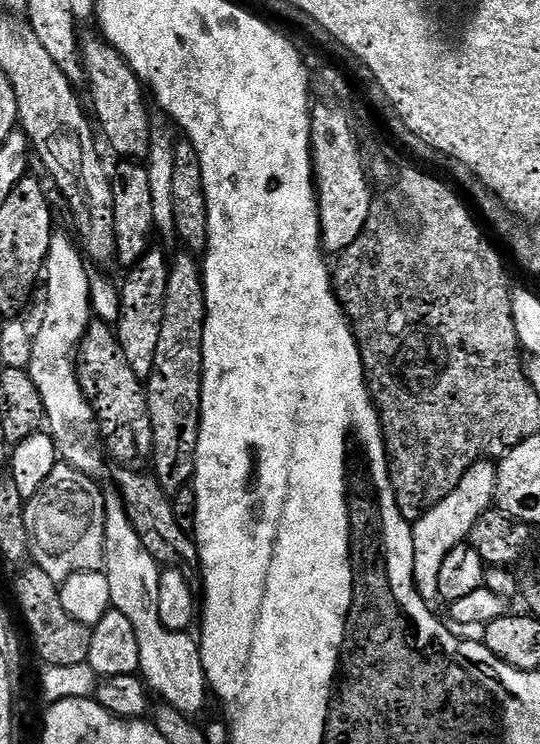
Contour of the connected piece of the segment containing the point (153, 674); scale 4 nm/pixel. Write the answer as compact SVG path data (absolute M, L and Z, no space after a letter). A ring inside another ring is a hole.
M119 495L104 498L104 577L110 582L110 602L115 611L126 614L138 637L139 675L153 693L184 716L199 717L204 703L210 700L210 685L202 666L200 641L188 632L175 632L162 626L158 615L158 582L161 565L142 546L138 530L130 522Z

